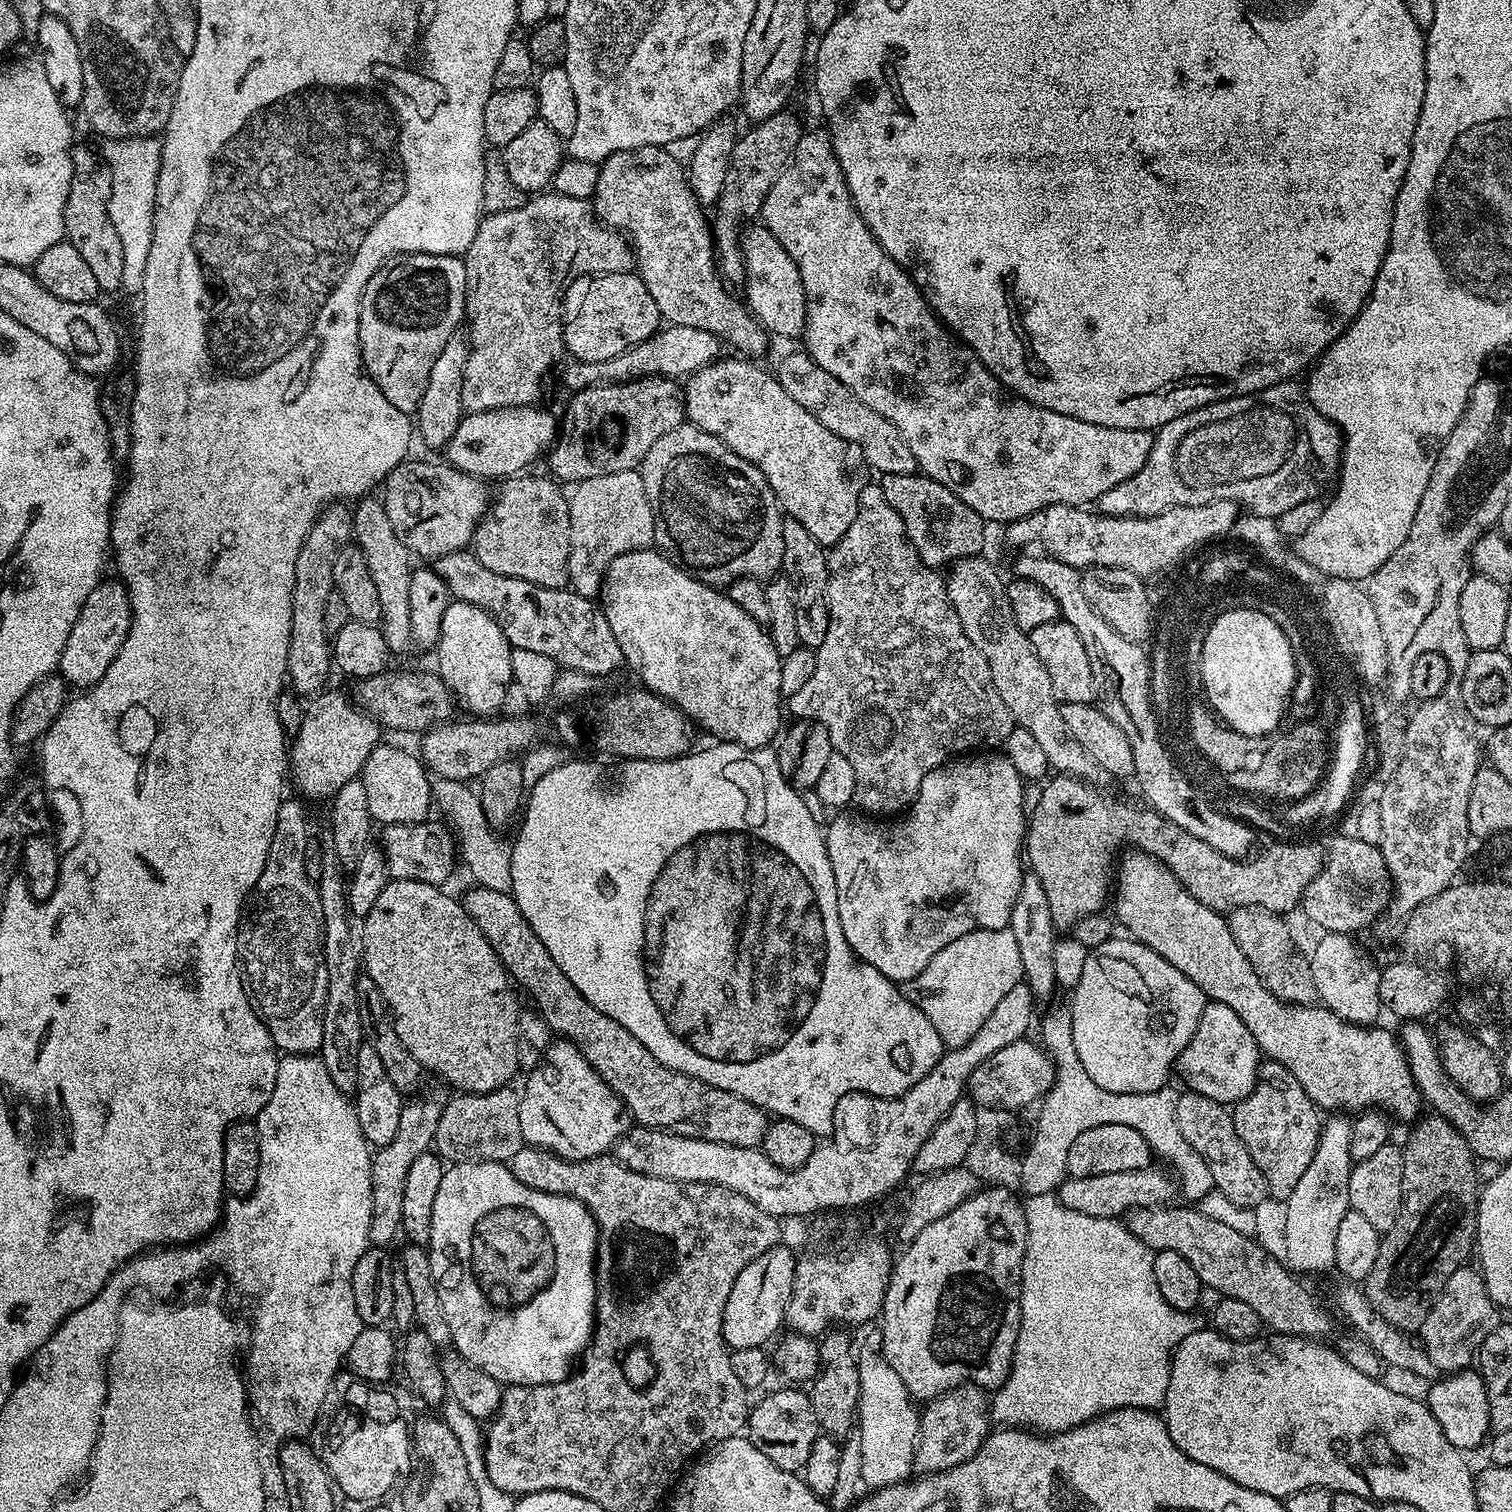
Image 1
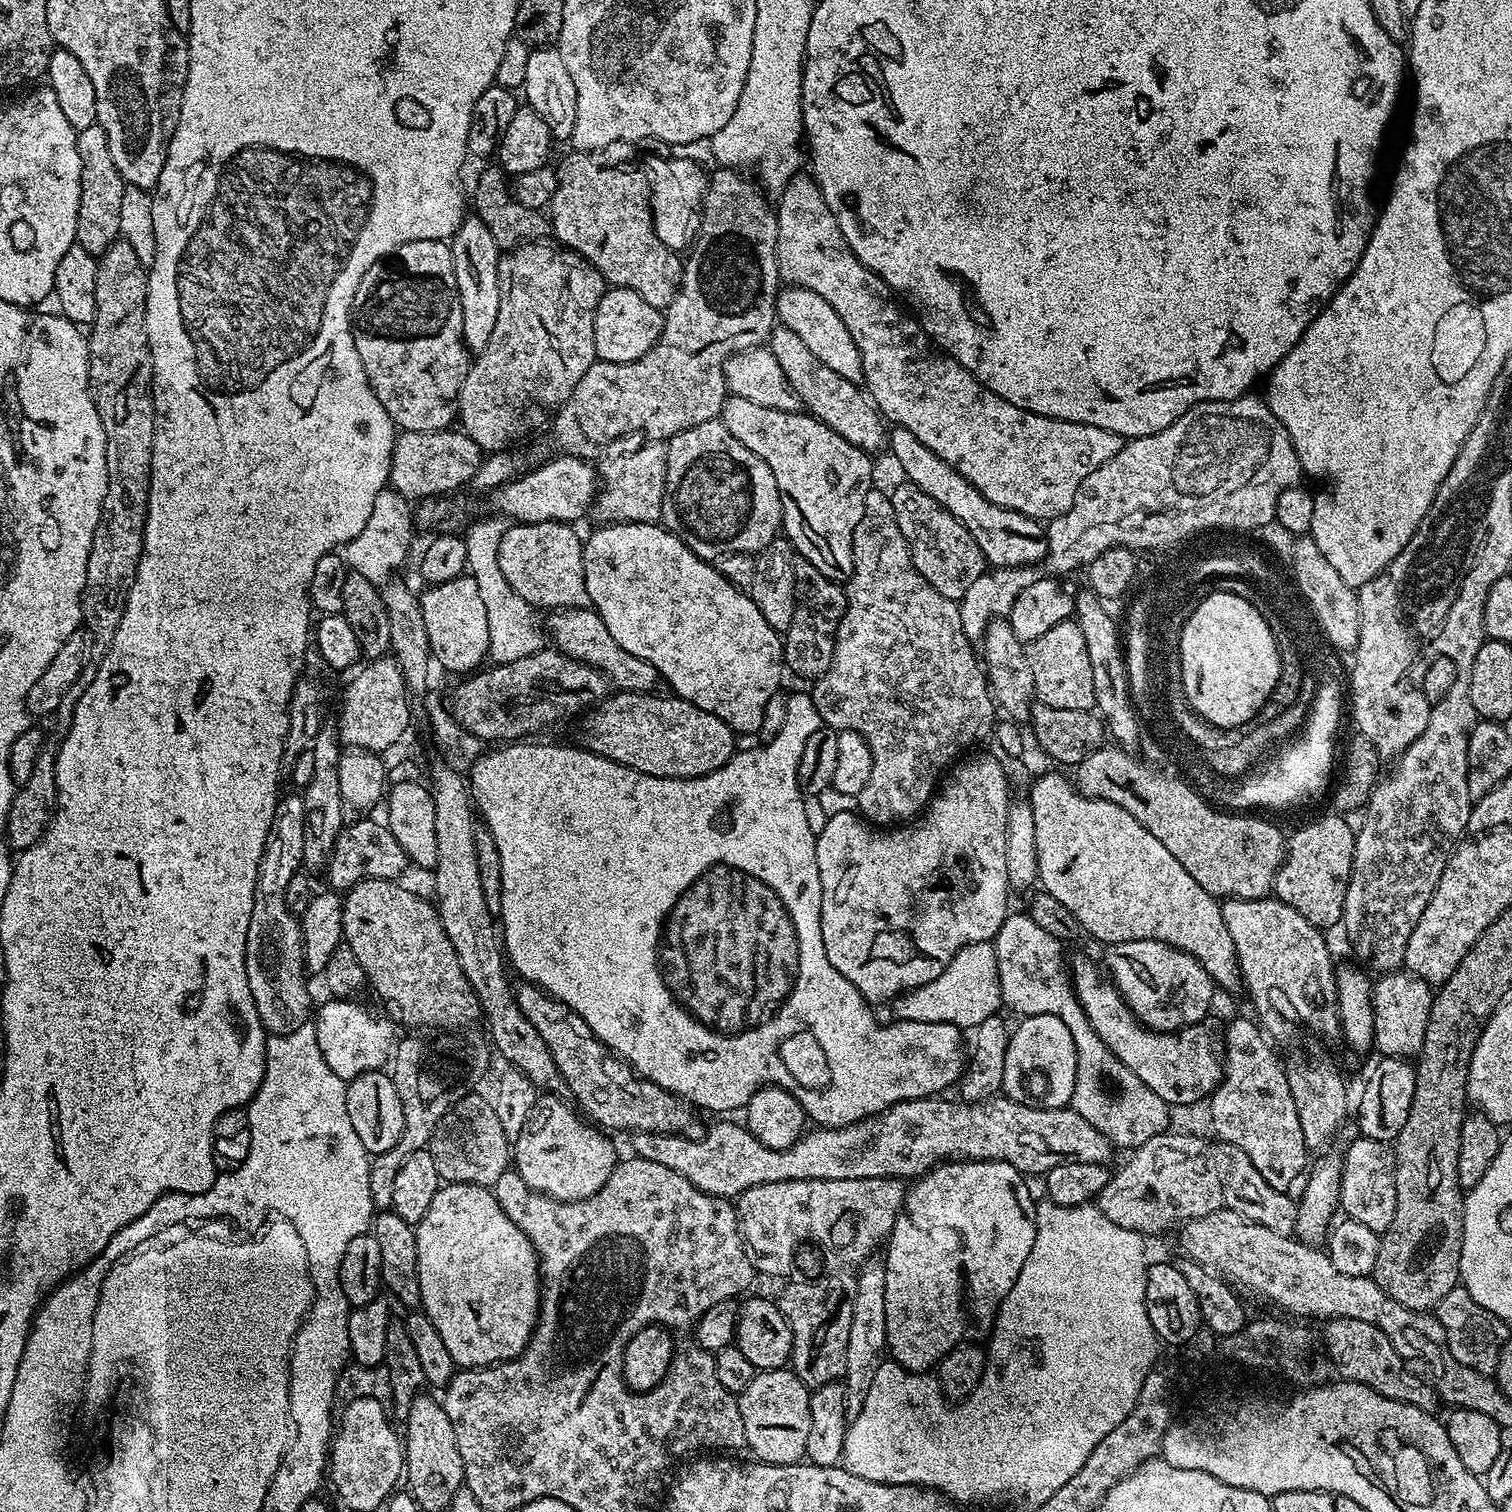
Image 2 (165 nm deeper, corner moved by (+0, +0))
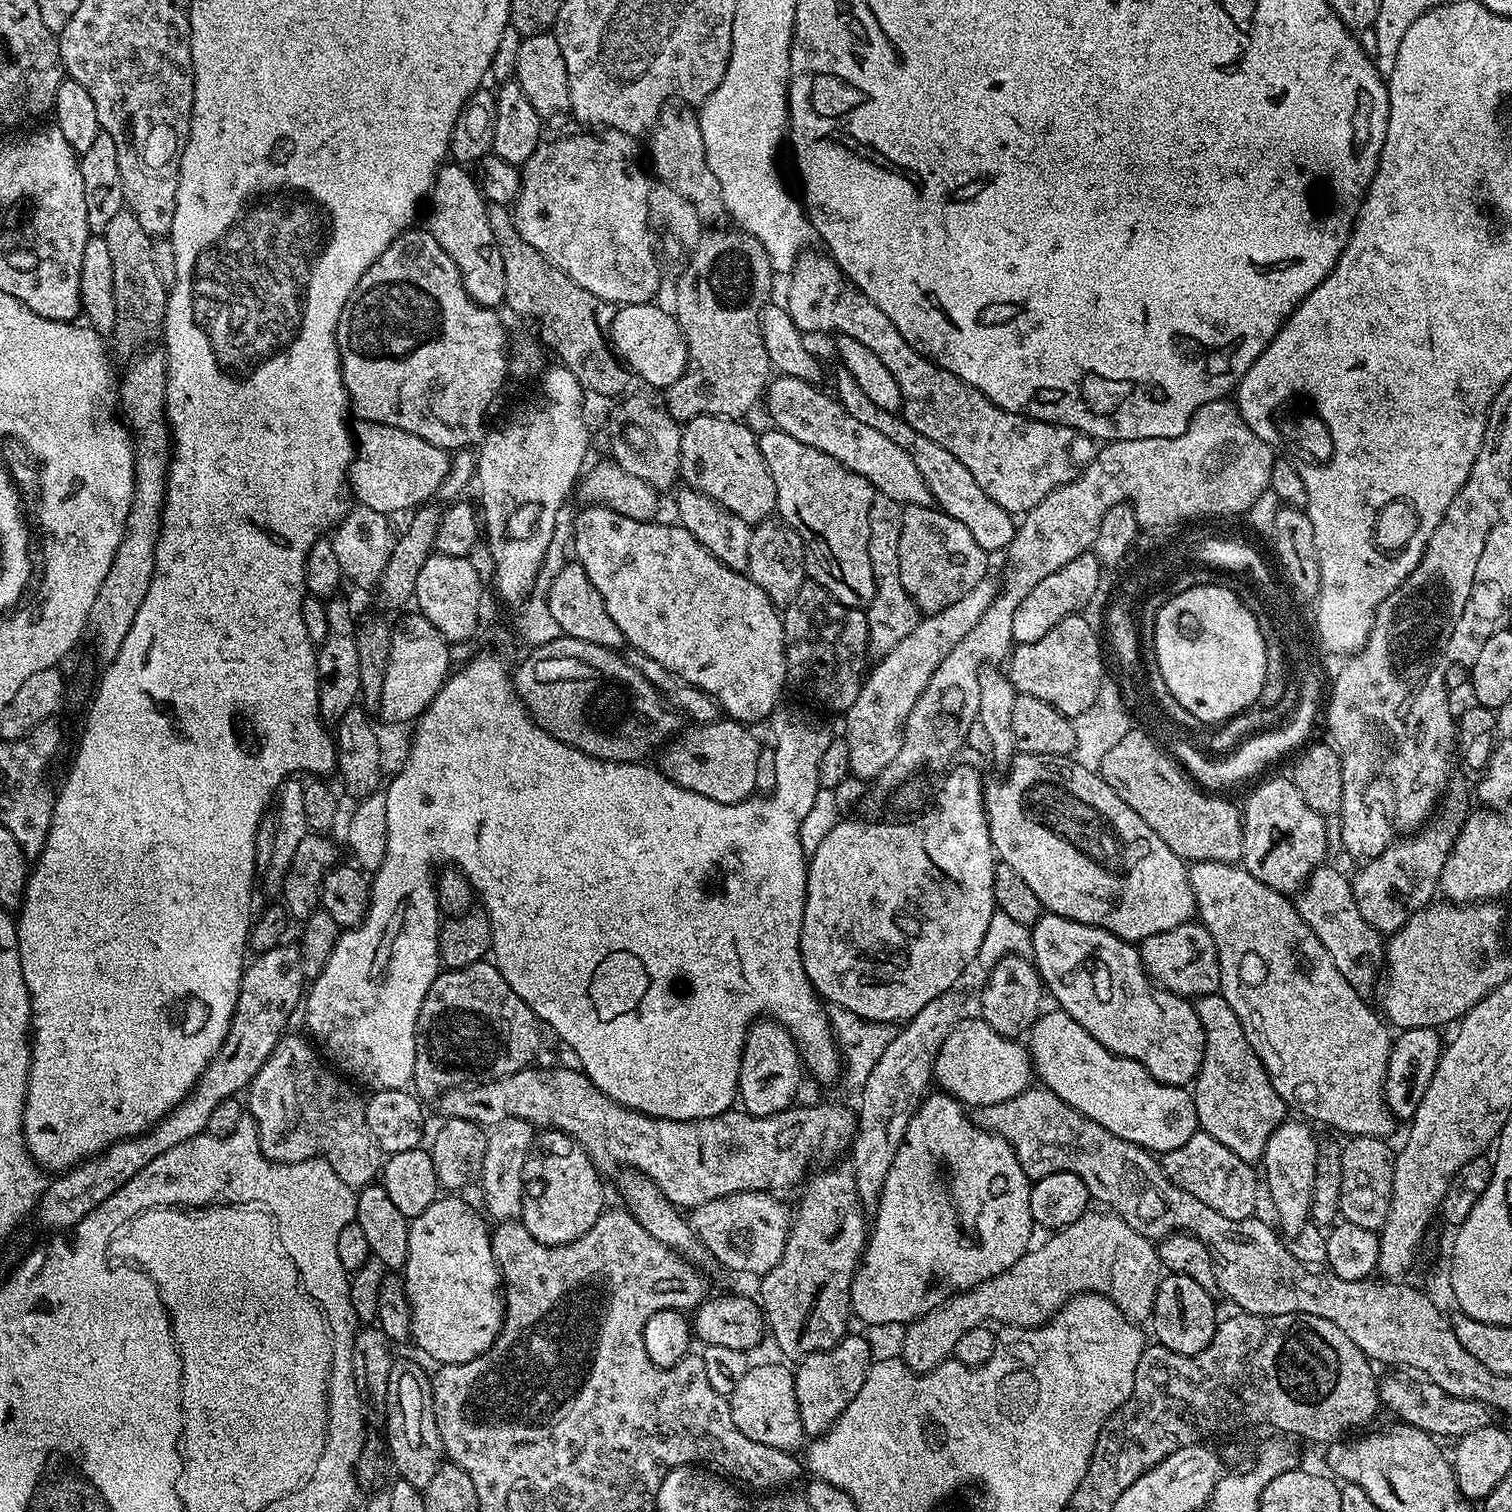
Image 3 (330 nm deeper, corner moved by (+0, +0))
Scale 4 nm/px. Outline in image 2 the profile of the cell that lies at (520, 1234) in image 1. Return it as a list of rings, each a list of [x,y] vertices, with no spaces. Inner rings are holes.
[[[445,1183],[434,1194],[430,1210],[415,1225],[418,1242],[418,1286],[422,1311],[442,1334],[450,1358],[461,1369],[486,1368],[522,1354],[540,1314],[540,1262],[536,1247],[506,1218],[491,1187]]]

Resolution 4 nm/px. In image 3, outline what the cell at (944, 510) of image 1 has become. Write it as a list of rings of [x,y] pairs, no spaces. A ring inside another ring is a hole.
[[[903,505],[902,530],[898,534],[898,566],[900,581],[921,613],[946,610],[958,602],[962,594],[970,594],[978,582],[989,575],[989,553],[974,542],[974,534],[935,506]]]

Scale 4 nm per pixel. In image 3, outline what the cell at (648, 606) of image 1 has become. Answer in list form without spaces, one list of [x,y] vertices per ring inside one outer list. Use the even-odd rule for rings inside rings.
[[[584,506],[579,510],[581,512],[576,516],[580,525],[576,528],[575,559],[586,570],[590,582],[594,582],[594,590],[602,594],[602,602],[606,602],[606,610],[610,610],[610,618],[614,618],[614,626],[622,630],[625,641],[642,654],[650,654],[654,662],[662,662],[666,670],[674,670],[678,678],[686,678],[686,682],[713,696],[731,719],[739,720],[745,726],[756,726],[759,720],[767,721],[781,703],[780,695],[783,694],[784,688],[786,689],[788,678],[788,663],[784,653],[784,621],[776,605],[770,602],[770,598],[766,598],[766,594],[758,590],[758,586],[747,574],[730,570],[730,566],[718,562],[718,558],[714,558],[714,554],[706,551],[698,542],[698,538],[694,538],[694,534],[690,534],[675,523],[672,525],[660,524],[661,522],[638,522],[634,518],[626,518],[614,510],[599,506]]]

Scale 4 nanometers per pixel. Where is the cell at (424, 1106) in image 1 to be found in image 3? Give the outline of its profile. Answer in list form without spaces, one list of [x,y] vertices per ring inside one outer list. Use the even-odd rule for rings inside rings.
[[[483,959],[465,968],[441,971],[432,979],[416,1019],[411,1087],[417,1097],[439,1098],[451,1088],[521,1072],[540,1052],[540,1031],[540,1021],[514,994],[495,963]]]

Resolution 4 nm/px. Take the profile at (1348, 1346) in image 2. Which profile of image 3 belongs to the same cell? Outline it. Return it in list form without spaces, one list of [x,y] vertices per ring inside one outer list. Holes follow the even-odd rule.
[[[1396,1370],[1393,1376],[1379,1381],[1380,1402],[1385,1409],[1397,1412],[1399,1419],[1418,1430],[1428,1432],[1434,1438],[1452,1436],[1459,1438],[1470,1434],[1470,1430],[1482,1430],[1482,1426],[1493,1423],[1494,1413],[1482,1402],[1470,1398],[1458,1398],[1454,1394],[1446,1394],[1442,1386],[1420,1374],[1409,1374],[1404,1370]]]

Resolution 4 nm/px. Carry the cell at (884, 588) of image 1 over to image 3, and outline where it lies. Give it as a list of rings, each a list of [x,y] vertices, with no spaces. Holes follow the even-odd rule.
[[[877,494],[874,502],[870,502],[870,566],[874,570],[876,589],[872,601],[868,603],[866,615],[868,618],[868,647],[873,657],[884,656],[894,646],[898,646],[901,636],[916,624],[918,609],[906,594],[900,581],[898,566],[898,534],[902,530],[902,505],[894,502],[894,498],[886,498]]]

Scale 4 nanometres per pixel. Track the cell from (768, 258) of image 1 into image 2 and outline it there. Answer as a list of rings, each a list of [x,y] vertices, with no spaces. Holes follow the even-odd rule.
[[[795,286],[781,287],[776,296],[776,319],[783,327],[794,330],[794,334],[802,338],[802,343],[823,364],[830,366],[834,374],[842,374],[842,378],[846,378],[855,385],[863,381],[862,354],[858,354],[858,346],[854,346],[854,338],[850,338],[850,330],[846,330],[846,322],[842,322],[842,318],[834,314],[834,306],[830,306],[826,298],[814,294],[814,290]]]

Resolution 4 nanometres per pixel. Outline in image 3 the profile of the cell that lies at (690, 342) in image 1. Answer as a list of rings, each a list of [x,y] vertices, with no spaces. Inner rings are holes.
[[[777,375],[766,389],[768,400],[768,416],[779,431],[790,434],[790,438],[798,438],[798,442],[806,442],[806,446],[814,446],[814,450],[822,450],[822,454],[830,454],[842,466],[854,470],[854,474],[862,474],[866,482],[870,482],[879,495],[894,498],[900,505],[929,506],[933,503],[926,482],[922,482],[922,474],[918,474],[918,466],[895,442],[890,442],[878,430],[865,426],[850,418],[835,395],[819,392],[815,384],[807,384],[798,378]]]

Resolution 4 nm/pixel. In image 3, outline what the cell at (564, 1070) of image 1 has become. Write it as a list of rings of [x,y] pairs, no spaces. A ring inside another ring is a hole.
[[[545,1131],[539,1137],[538,1146],[533,1147],[524,1167],[524,1201],[520,1207],[520,1216],[526,1230],[530,1230],[532,1237],[542,1242],[545,1248],[559,1248],[561,1244],[569,1244],[582,1238],[582,1234],[586,1234],[586,1230],[590,1230],[590,1226],[598,1222],[601,1212],[606,1208],[604,1188],[599,1179],[601,1177],[596,1165],[572,1137],[564,1132]]]

